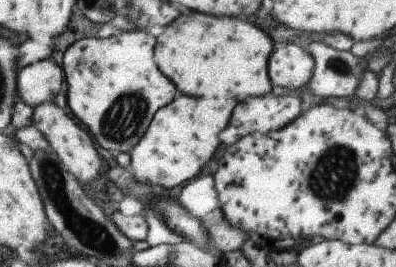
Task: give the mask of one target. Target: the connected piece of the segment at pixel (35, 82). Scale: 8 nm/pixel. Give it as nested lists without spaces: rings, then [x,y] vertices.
[[[44,58],[17,70],[16,88],[19,100],[26,106],[52,101],[62,88],[62,72],[52,60]]]

